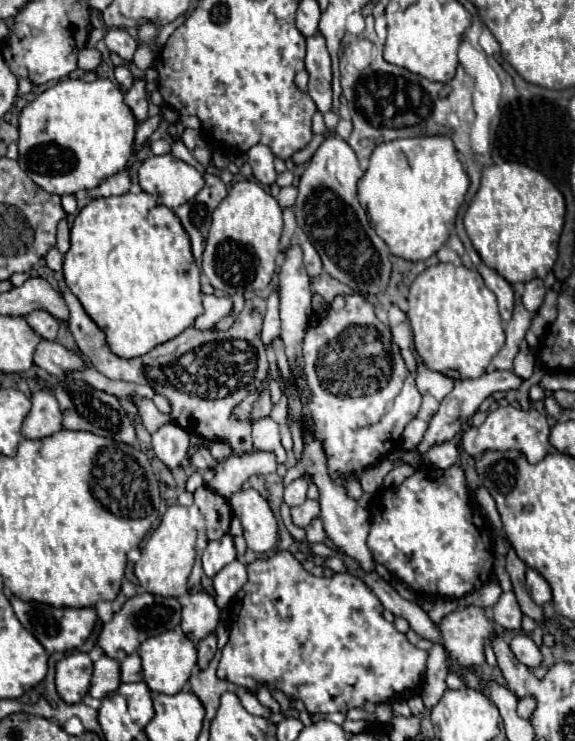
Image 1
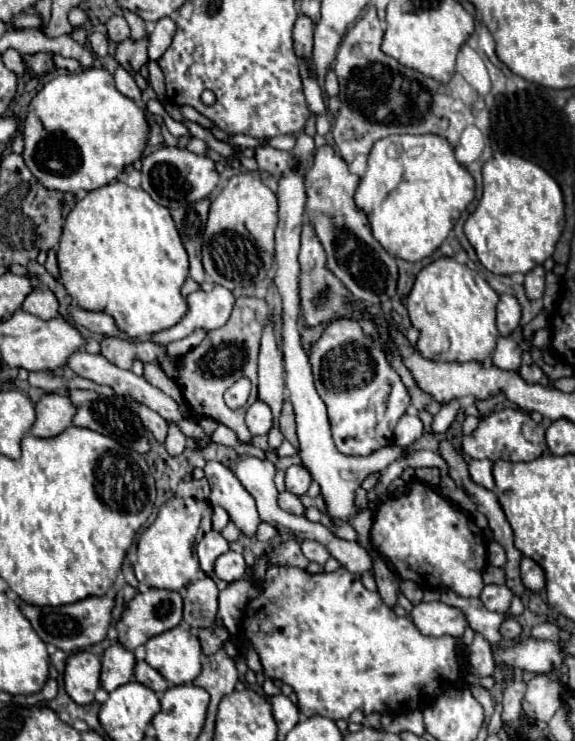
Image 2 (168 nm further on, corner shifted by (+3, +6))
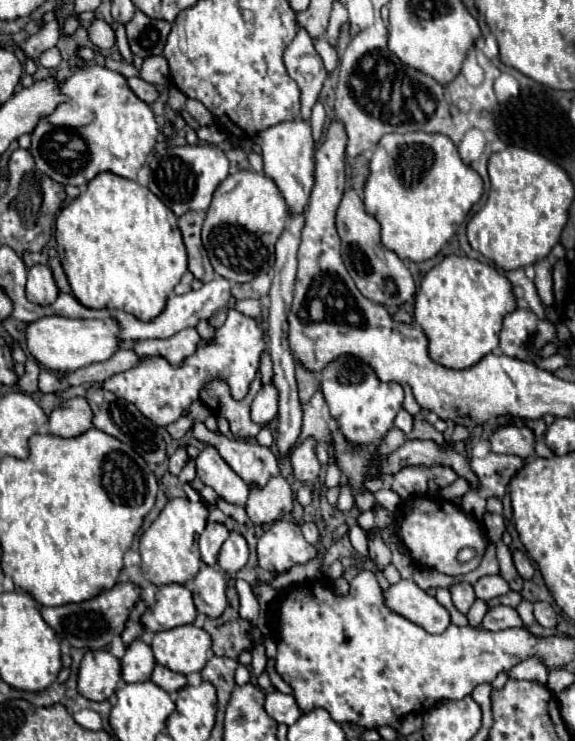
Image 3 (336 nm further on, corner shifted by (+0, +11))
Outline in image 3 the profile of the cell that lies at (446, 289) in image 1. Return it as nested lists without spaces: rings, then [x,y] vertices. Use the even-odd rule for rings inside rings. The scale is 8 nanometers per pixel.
[[[446,256],[430,268],[414,296],[414,320],[428,338],[430,358],[446,368],[474,366],[484,354],[498,348],[502,318],[516,308],[512,284],[492,266],[468,256]]]

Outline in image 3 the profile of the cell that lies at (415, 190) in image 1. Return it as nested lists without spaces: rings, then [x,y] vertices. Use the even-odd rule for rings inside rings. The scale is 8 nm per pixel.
[[[408,132],[386,134],[370,158],[370,174],[364,184],[364,206],[380,226],[382,244],[402,260],[424,262],[456,234],[470,208],[484,192],[482,178],[464,164],[456,146],[444,134]]]

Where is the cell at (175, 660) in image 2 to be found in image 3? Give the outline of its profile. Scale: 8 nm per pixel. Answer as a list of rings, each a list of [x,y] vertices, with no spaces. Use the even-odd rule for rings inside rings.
[[[192,624],[154,634],[152,652],[158,664],[178,674],[200,672],[210,654],[210,634]]]

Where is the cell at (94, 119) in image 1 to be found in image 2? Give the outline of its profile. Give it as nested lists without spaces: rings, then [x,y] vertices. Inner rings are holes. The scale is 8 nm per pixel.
[[[89,67],[51,79],[33,97],[23,125],[23,139],[25,165],[47,189],[93,191],[115,181],[125,167],[143,157],[149,123],[145,111],[115,89],[109,71]]]

